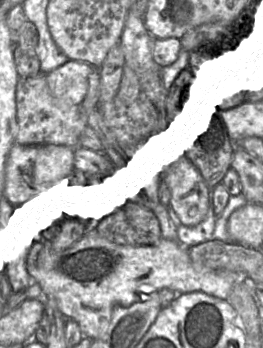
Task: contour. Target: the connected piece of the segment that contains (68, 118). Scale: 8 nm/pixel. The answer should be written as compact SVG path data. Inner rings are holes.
M39 75L32 79L21 80L17 93L17 122L18 133L16 135L16 143L23 146L62 146L70 148L73 153L80 148L80 136L88 127L84 112L78 107L70 107L70 109L61 109L57 105L57 101L52 96L46 82L45 75Z

